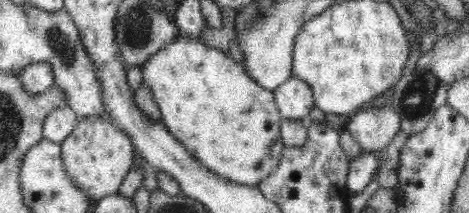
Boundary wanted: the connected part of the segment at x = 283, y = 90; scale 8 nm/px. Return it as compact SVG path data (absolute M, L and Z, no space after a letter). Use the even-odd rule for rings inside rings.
M293 76L273 90L273 97L285 121L300 120L315 106L311 87Z

